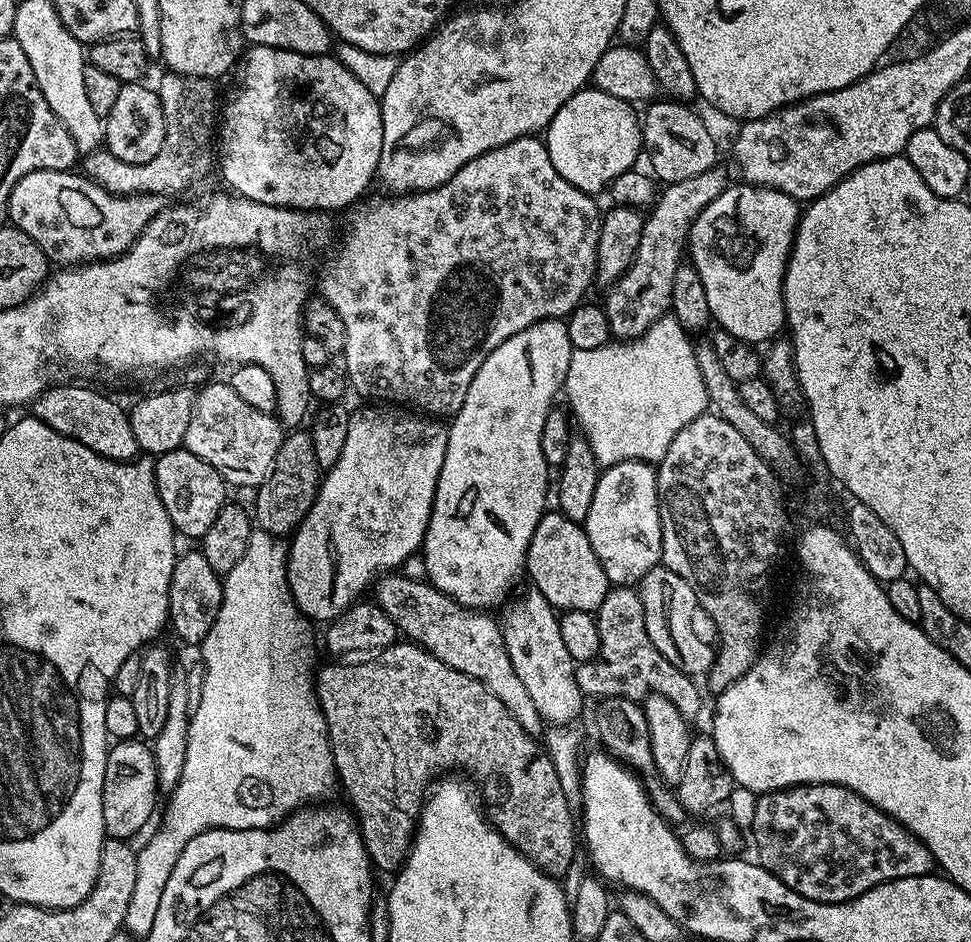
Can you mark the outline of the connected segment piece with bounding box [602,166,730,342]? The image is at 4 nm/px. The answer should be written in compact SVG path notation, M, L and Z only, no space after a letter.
M713 166L710 170L702 170L702 174L697 174L695 178L667 185L663 189L665 192L661 191L651 205L652 213L649 211L645 215L638 254L634 254L632 264L607 289L608 297L602 300L610 330L617 341L635 340L671 309L674 270L678 270L685 255L692 223L730 184L727 170L720 167Z

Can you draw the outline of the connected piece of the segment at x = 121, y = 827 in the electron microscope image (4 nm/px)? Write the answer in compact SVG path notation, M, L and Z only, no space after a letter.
M133 738L113 743L108 749L102 786L104 831L113 840L131 841L148 824L156 808L158 787L153 749L143 739Z

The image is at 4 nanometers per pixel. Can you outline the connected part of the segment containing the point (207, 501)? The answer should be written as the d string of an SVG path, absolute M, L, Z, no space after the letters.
M183 446L155 457L154 463L158 498L162 498L162 506L166 506L173 528L181 537L189 536L193 542L199 541L206 530L210 530L214 518L218 518L218 510L222 510L229 499L229 485L224 483L222 474L218 474L210 462L202 462L198 454L190 454L190 450Z

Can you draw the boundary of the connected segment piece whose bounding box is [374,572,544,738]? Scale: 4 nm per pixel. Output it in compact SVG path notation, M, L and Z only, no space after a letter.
M402 572L381 575L375 583L375 592L374 602L391 618L405 639L426 648L446 665L453 666L454 670L482 681L528 734L537 738L543 735L543 720L510 663L499 621L493 619L491 613L481 609L465 609L427 581L406 578Z

